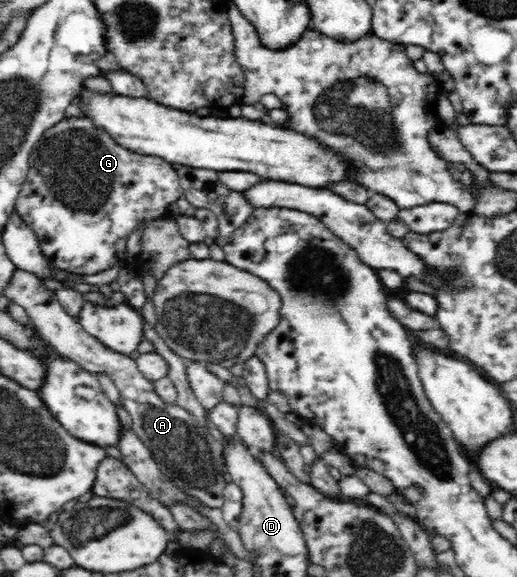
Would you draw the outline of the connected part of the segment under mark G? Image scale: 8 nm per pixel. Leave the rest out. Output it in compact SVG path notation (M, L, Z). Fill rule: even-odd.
M90 116L84 117L65 117L56 122L51 128L41 135L41 138L33 145L29 155L30 168L24 179L19 198L16 199L16 213L21 216L26 225L35 232L39 241L41 253L51 266L61 269L61 271L72 274L97 274L117 264L126 262L126 240L135 232L139 224L154 221L161 216L167 216L169 206L183 195L181 183L177 171L171 167L171 163L164 161L163 158L155 155L142 155L130 148L123 147L112 135L99 127Z

